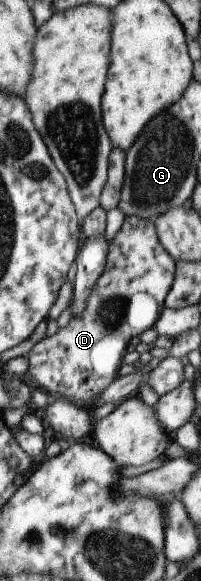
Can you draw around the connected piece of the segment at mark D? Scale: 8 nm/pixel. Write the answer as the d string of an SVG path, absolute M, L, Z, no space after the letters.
M128 216L114 240L109 242L106 269L92 286L85 308L54 336L40 340L26 355L28 373L48 390L49 396L66 397L76 405L90 407L119 377L132 338L153 328L172 289L175 261L161 246L152 220Z

